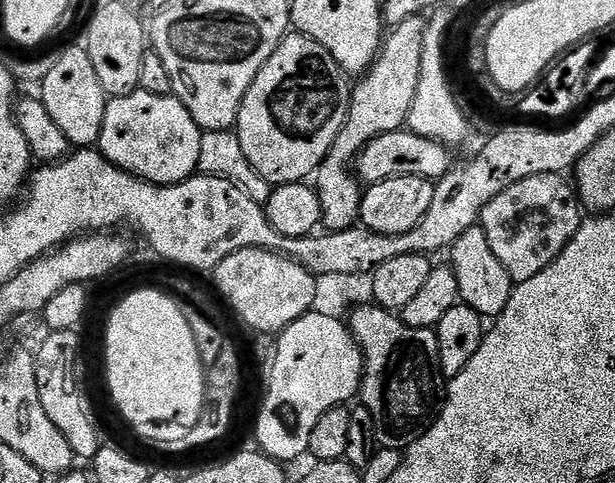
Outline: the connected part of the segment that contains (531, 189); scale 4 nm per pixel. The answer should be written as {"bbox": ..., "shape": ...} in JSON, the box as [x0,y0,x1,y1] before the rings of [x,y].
{"bbox":[479,172,583,284],"shape":[[[555,172],[535,174],[531,178],[523,178],[523,182],[507,186],[503,194],[495,194],[495,198],[483,206],[479,227],[483,234],[487,234],[487,242],[495,258],[503,262],[507,274],[517,284],[527,282],[527,278],[535,278],[539,270],[547,270],[547,266],[563,254],[583,223],[577,189],[565,179],[564,175]]]}

